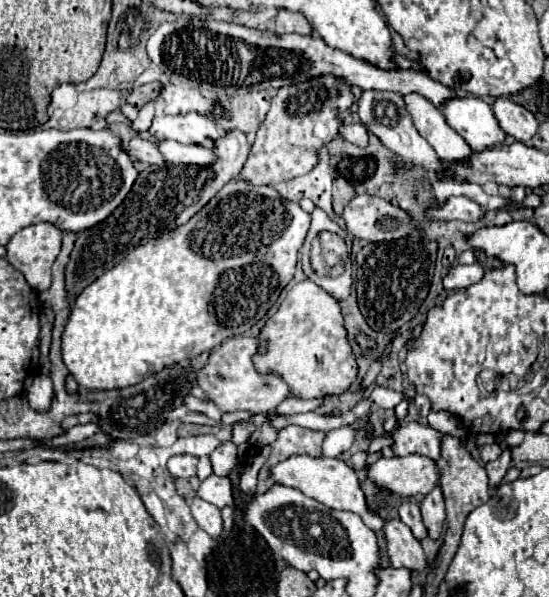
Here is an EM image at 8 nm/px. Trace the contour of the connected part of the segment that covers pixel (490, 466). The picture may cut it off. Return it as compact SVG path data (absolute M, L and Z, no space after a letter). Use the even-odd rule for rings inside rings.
M503 449L503 453L501 453L499 459L489 461L489 463L485 465L485 471L487 471L487 475L489 475L489 487L491 487L491 489L495 489L495 487L501 483L503 475L507 473L509 467L511 467L511 451L509 451L509 449Z

